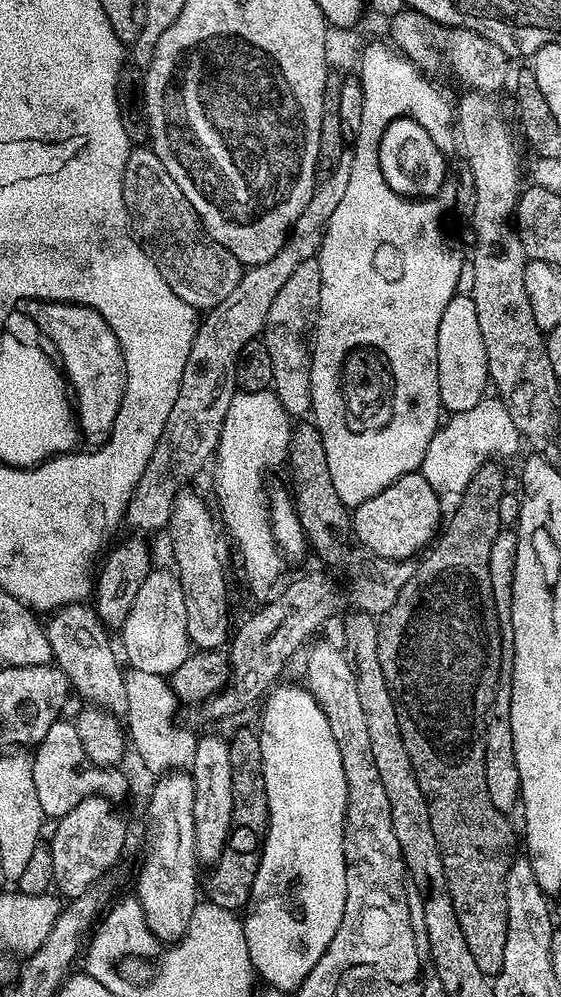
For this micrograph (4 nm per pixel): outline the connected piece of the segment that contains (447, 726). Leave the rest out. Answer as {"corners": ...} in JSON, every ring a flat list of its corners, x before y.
{"corners":[[489,462,481,466,470,478,464,492,459,493,456,509,452,517,447,517,442,531,437,535,434,543,423,553,422,559,416,564,414,574,396,598,394,604,386,610,378,620,378,662,382,664,384,681,388,684,390,698,394,702,394,710,398,714,398,726,402,730,402,742,406,746,406,754,410,754,410,762,414,774,418,778,418,786,422,786,422,794,426,794,426,806,430,806,430,826,434,826,434,838,438,838,438,846,442,854,442,866,446,870,446,882,450,890,450,898,454,902,454,914,458,918,458,926,462,926,462,935,470,945,470,954,474,954,474,962,478,962,478,970,489,978,495,978,502,970,502,962,506,954,506,930,508,929,508,899,506,898,506,874,510,870,514,853,512,843,518,836,512,833,512,824,509,817,494,802,490,802,490,790,486,790,486,714,494,702,494,694,498,688,500,677,500,663,502,662,502,642,500,641,501,617,494,610,494,598,490,590,490,546,494,546,494,538,501,530,498,516,498,502,501,501,506,485,504,485,504,472,496,465]]}

